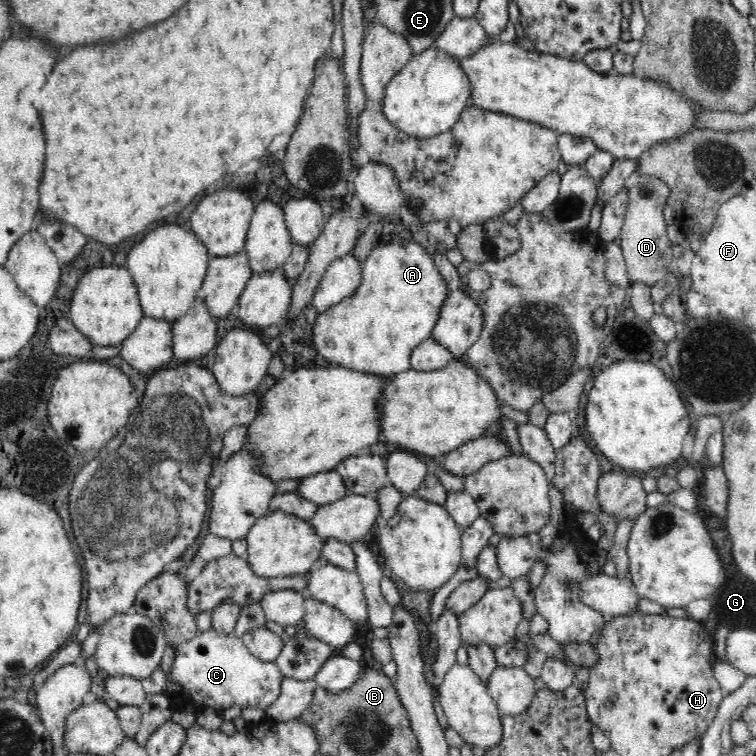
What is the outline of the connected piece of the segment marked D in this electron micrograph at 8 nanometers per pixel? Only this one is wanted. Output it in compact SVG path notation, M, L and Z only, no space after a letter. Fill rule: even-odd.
M639 175L638 182L627 191L629 204L625 222L620 230L619 247L621 247L630 282L641 282L653 287L655 282L668 274L673 258L672 245L667 236L667 225L663 214L670 192L659 178Z

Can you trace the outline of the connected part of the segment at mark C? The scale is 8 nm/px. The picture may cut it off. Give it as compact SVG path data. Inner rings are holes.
M213 628L204 632L199 631L194 638L178 646L174 654L174 663L168 683L175 682L183 689L183 693L190 694L193 701L192 707L197 713L207 708L226 710L233 706L240 707L240 709L256 707L266 710L280 696L280 690L282 690L280 684L282 684L282 679L286 678L280 673L275 662L266 663L256 658L243 644L243 637L236 637L234 633L216 632Z

